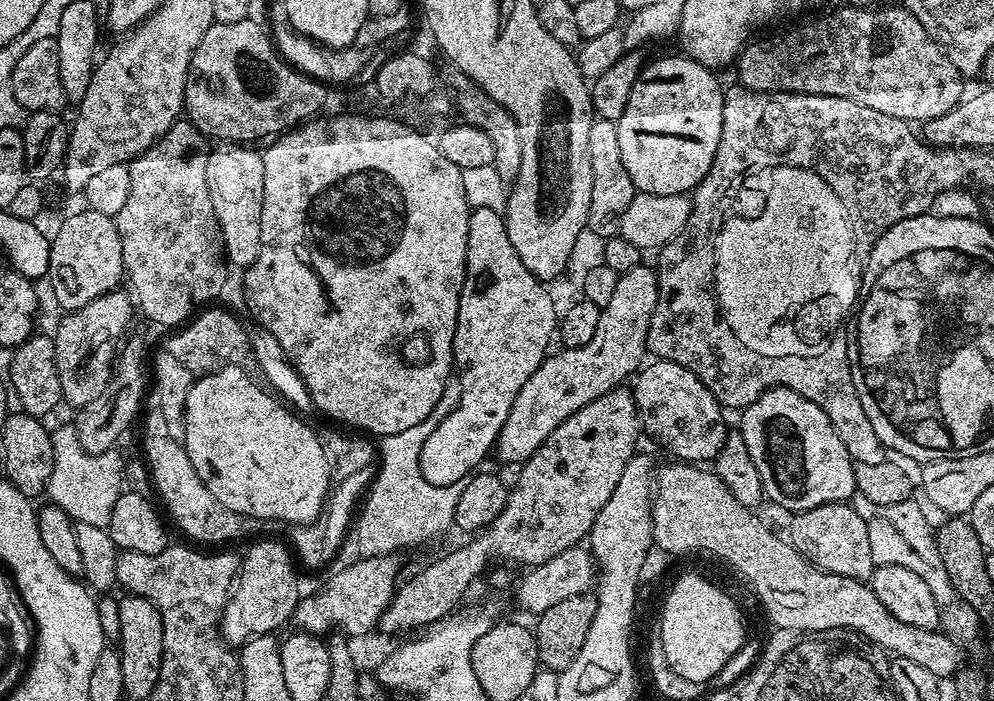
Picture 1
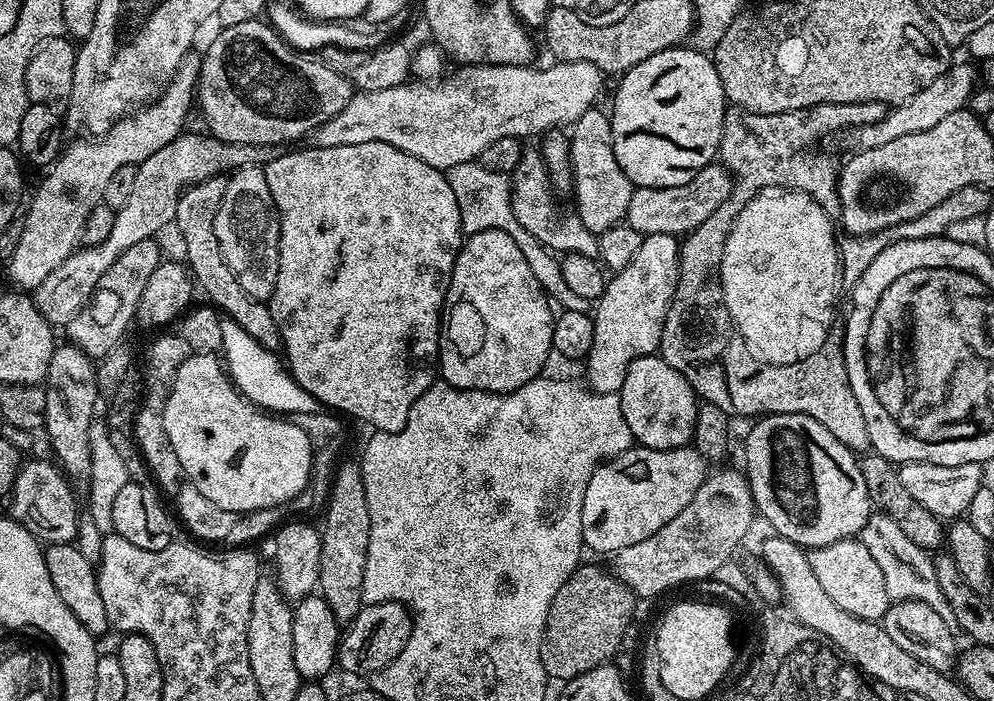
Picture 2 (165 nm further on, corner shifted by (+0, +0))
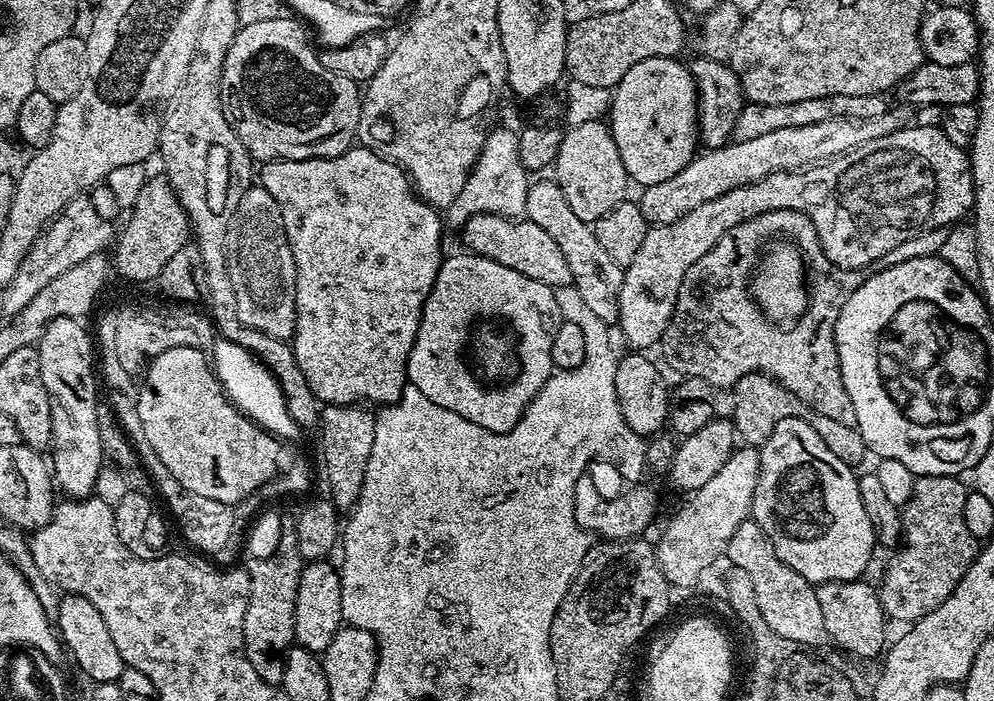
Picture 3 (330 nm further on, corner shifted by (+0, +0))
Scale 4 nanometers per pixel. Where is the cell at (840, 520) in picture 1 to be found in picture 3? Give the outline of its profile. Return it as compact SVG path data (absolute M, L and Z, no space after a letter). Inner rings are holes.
M863 579L831 580L816 588L816 597L822 606L824 631L830 640L838 647L845 648L852 656L879 657L886 648L886 640L884 644L886 613L883 604L880 603L879 591L864 583Z

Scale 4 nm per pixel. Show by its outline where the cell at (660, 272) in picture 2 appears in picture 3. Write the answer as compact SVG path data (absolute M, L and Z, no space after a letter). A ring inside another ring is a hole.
M909 126L900 128L894 134L886 134L886 138L878 138L866 142L862 146L858 146L854 150L850 150L846 154L836 157L834 160L825 160L821 163L811 165L803 170L795 172L775 172L753 184L746 186L738 186L734 190L730 190L726 194L722 194L718 198L710 198L710 202L702 202L702 206L694 206L694 210L690 210L690 214L686 214L682 218L678 218L678 222L673 224L657 224L649 227L646 234L646 242L642 242L641 249L638 254L634 254L634 262L630 262L624 268L624 282L620 291L620 315L618 317L618 325L620 324L620 332L624 335L624 340L629 344L632 350L648 350L651 344L659 345L662 337L667 333L669 324L672 323L672 311L676 305L678 298L678 290L682 286L682 278L686 278L686 270L690 270L690 266L694 266L694 262L698 262L698 258L702 258L702 254L706 254L706 250L710 250L720 239L724 237L727 231L732 227L738 226L744 220L753 220L767 212L777 212L778 210L794 210L795 212L804 212L812 220L812 225L816 227L816 233L821 244L824 245L828 260L837 269L862 268L875 259L881 258L882 255L894 250L894 246L902 246L902 242L907 242L909 238L914 238L923 232L929 232L935 228L948 228L949 226L963 221L964 216L973 211L976 202L976 183L972 177L972 161L969 153L963 147L955 145L944 133L943 127L934 128L918 128Z

